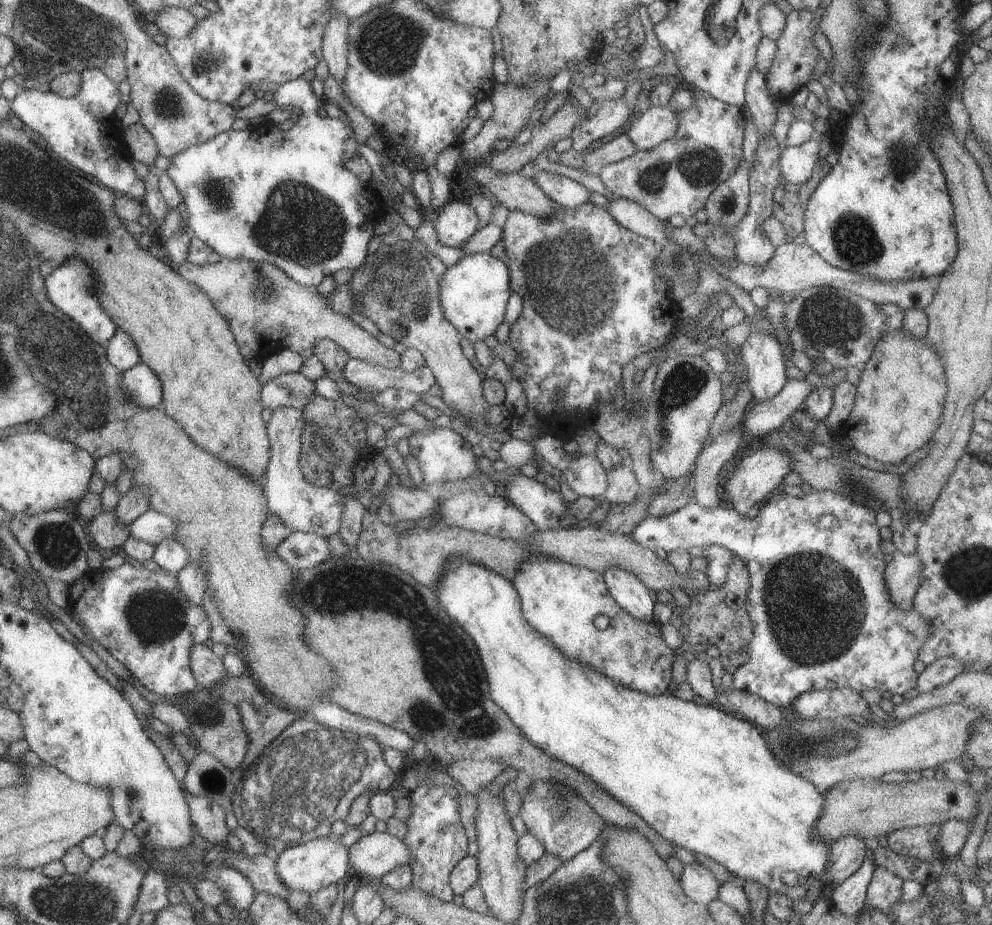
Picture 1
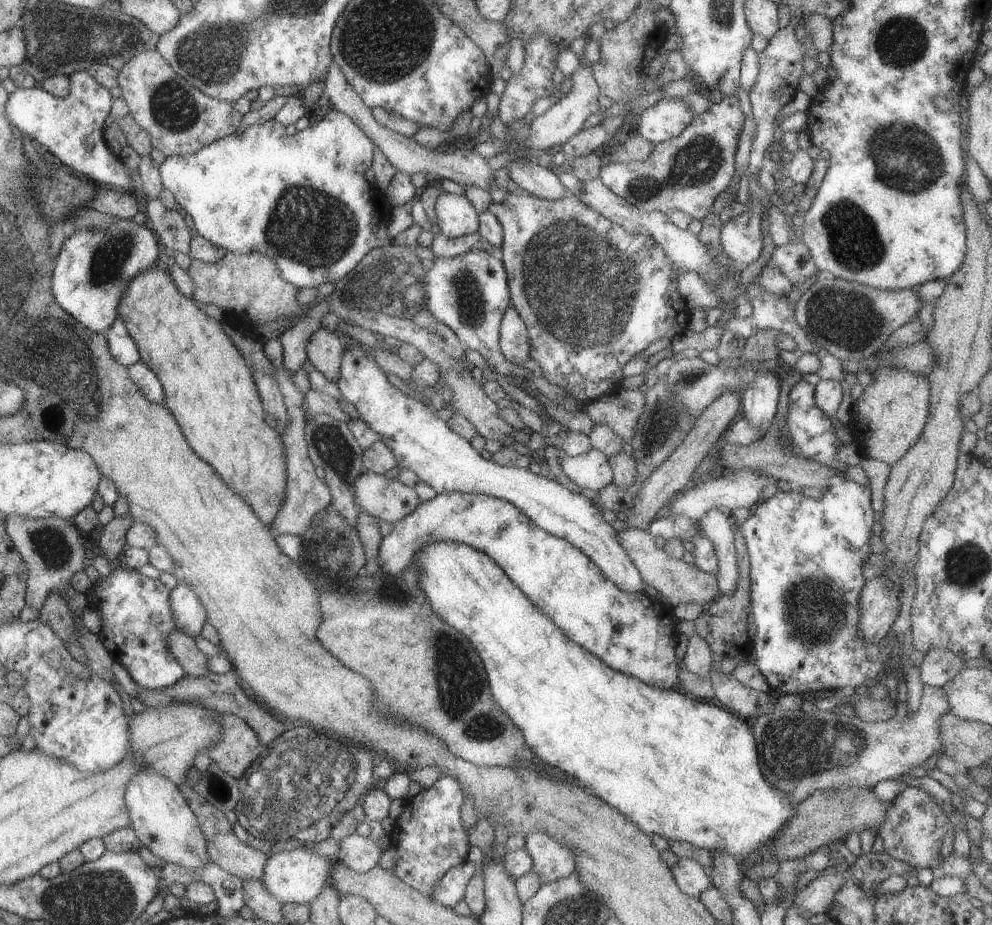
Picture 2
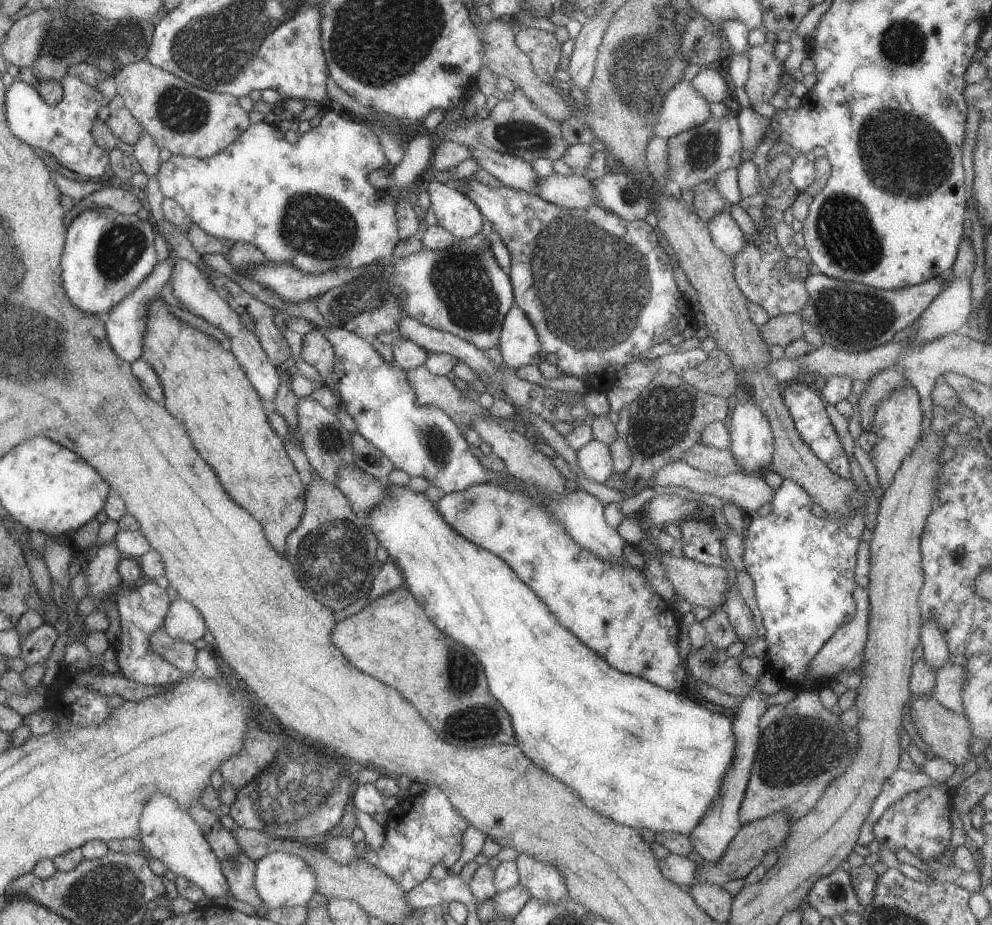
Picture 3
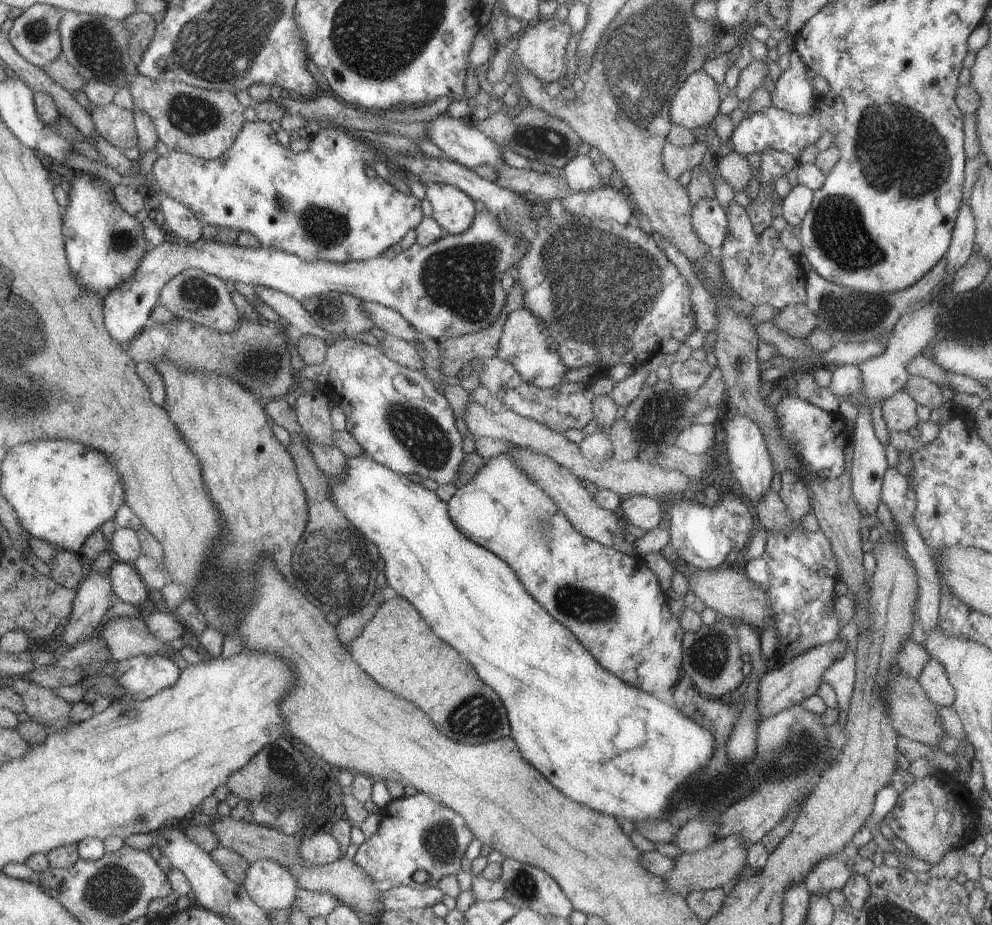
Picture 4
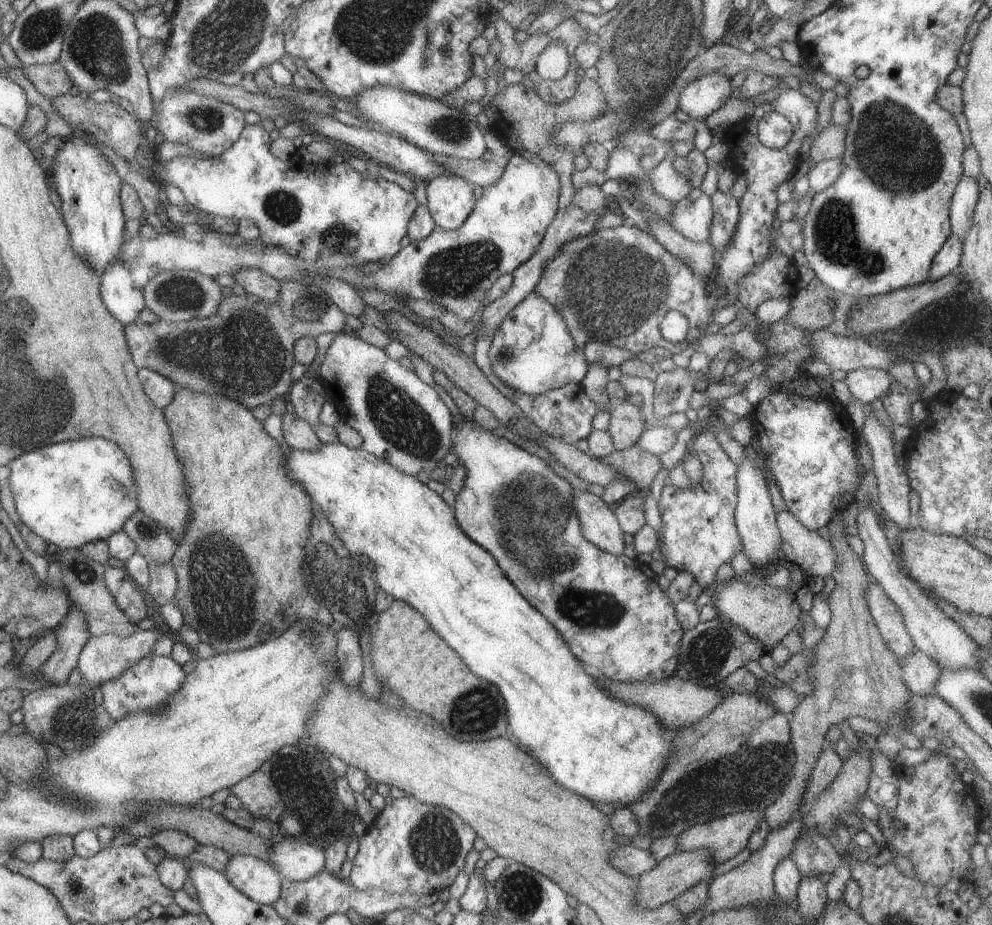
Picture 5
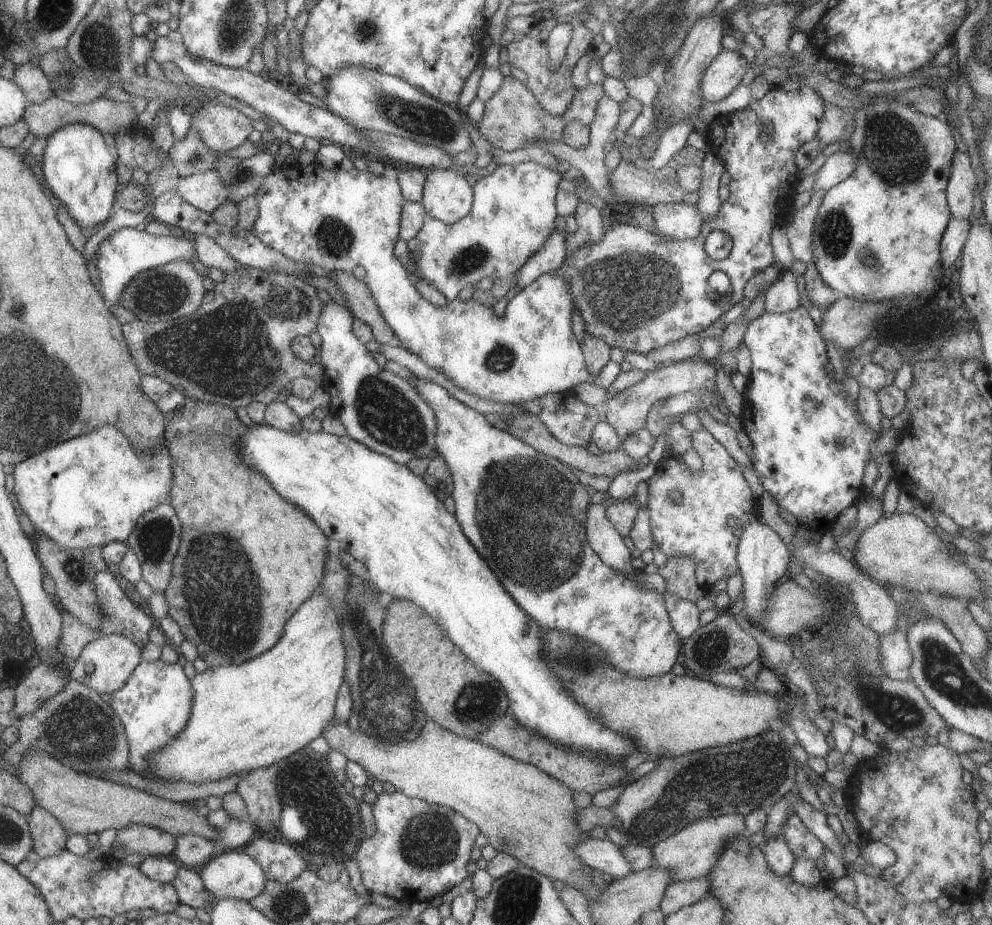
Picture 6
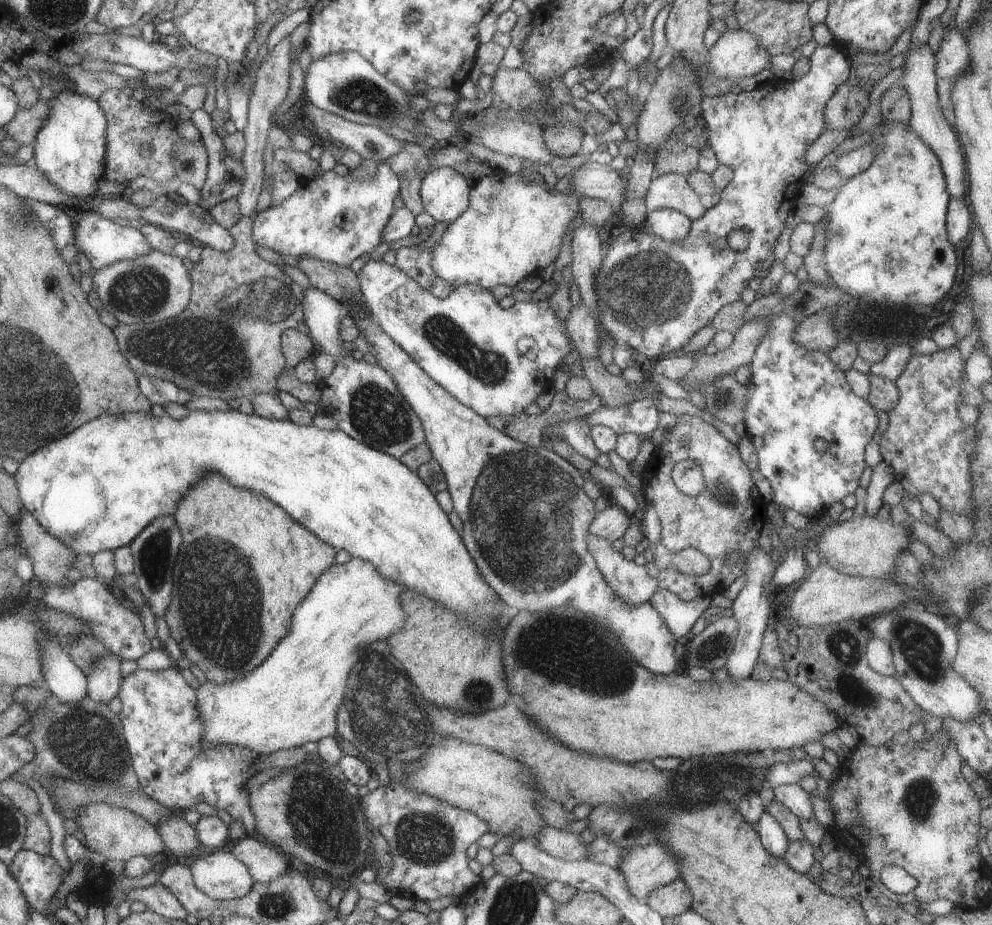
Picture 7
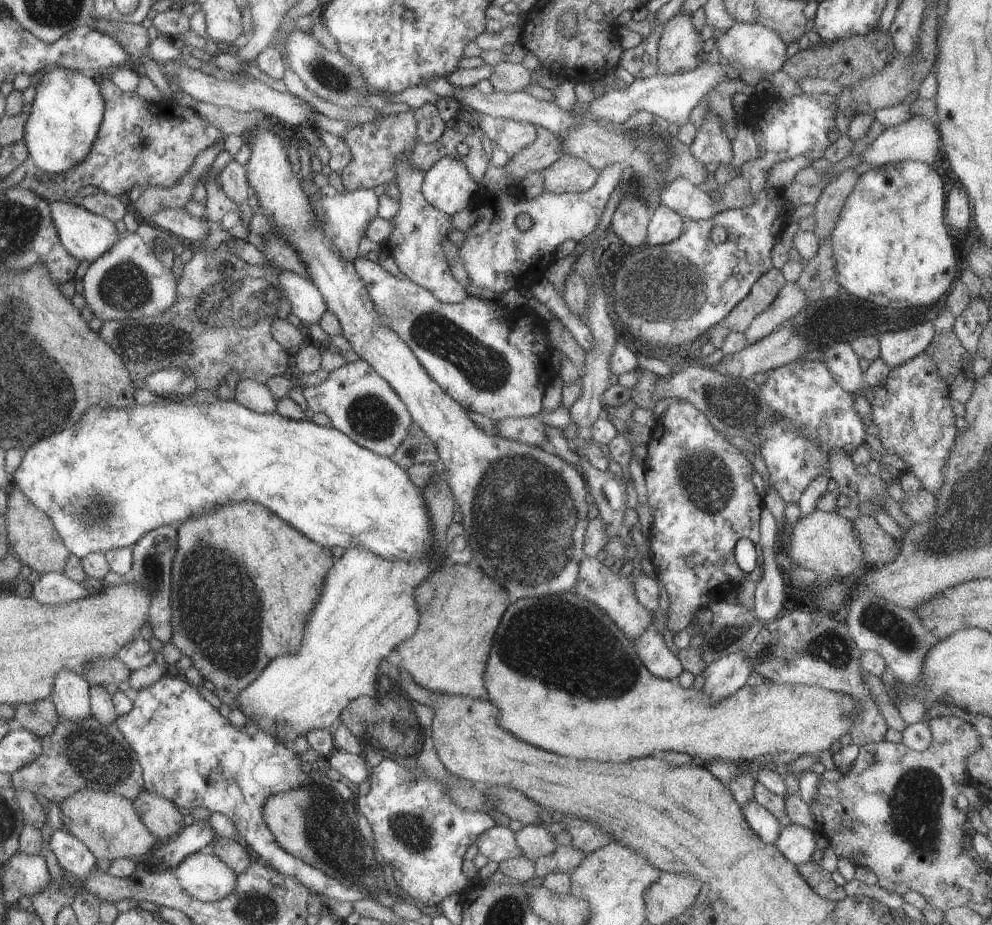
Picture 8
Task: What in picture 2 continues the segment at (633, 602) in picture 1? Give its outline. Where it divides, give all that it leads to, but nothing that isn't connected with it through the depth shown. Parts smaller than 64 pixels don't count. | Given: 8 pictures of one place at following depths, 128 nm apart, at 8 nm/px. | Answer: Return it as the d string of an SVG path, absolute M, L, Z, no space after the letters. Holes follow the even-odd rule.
M354 340L353 345L343 347L340 376L336 383L339 393L338 397L345 402L353 404L362 422L365 422L372 432L383 437L382 442L391 450L397 462L397 467L405 467L413 471L417 479L431 487L436 494L452 491L480 493L513 504L532 524L535 524L535 526L541 528L549 535L561 538L576 547L599 568L599 571L607 580L621 591L632 593L633 595L637 595L639 592L645 594L643 590L644 583L639 577L639 572L629 561L623 548L619 547L618 541L615 539L616 533L612 530L612 527L602 520L602 512L596 508L590 499L585 498L581 493L569 492L567 488L557 484L555 480L550 480L544 474L532 474L529 470L518 468L517 466L500 466L491 460L481 458L480 453L471 446L469 441L449 430L446 422L431 413L433 409L423 406L421 402L393 388L387 382L385 374L378 368L378 365L375 365L374 361L367 357L367 354L362 352L358 346L359 344Z

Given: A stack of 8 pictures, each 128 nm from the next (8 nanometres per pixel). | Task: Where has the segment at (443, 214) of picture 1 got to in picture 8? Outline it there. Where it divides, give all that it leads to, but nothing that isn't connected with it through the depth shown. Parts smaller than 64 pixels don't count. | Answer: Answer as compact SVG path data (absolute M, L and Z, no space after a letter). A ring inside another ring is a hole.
M443 156L424 172L421 194L435 210L447 216L472 206L481 186L471 178L462 162Z

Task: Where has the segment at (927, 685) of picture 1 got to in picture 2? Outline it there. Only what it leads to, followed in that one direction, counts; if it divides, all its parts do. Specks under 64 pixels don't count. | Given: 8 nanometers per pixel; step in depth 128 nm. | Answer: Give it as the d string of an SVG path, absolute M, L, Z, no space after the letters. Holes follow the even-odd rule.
M932 649L924 655L919 666L919 679L923 685L942 688L953 681L963 668L964 662L949 650Z

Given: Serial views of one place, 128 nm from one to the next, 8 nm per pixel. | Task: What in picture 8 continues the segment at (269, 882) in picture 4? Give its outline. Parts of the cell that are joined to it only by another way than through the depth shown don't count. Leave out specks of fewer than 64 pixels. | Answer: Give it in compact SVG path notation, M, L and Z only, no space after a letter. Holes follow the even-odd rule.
M207 850L183 857L171 871L179 888L199 902L221 900L235 888L236 874Z

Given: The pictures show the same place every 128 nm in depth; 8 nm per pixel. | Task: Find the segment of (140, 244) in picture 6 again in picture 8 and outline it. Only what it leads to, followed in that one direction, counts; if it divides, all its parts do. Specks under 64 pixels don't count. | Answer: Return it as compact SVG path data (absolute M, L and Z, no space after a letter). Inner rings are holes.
M59 200L59 202L48 201L48 205L51 224L55 226L55 234L59 238L59 244L78 261L93 262L95 258L99 258L107 248L111 248L121 238L121 233L117 232L117 228L110 220L85 210L83 206L67 204L63 200Z

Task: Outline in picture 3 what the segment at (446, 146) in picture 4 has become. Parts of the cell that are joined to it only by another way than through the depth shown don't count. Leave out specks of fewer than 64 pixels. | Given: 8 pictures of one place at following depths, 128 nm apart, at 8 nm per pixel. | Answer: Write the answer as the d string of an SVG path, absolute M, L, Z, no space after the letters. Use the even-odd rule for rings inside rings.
M482 145L468 147L480 169L484 169L493 178L496 178L502 186L535 193L536 185L540 178L533 172L531 162L522 160L509 154L499 153Z

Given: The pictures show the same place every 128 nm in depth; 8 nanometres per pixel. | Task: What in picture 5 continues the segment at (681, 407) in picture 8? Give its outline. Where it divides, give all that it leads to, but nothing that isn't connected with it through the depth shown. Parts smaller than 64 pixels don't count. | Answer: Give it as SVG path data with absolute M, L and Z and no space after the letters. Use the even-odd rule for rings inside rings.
M705 430L693 437L689 446L703 467L703 476L691 482L691 490L672 488L668 482L663 486L657 504L663 524L658 546L665 558L665 565L677 572L690 573L694 582L709 591L715 584L717 568L723 563L729 563L735 552L743 549L734 520L737 470L717 444L714 430ZM696 481L701 484L697 485Z

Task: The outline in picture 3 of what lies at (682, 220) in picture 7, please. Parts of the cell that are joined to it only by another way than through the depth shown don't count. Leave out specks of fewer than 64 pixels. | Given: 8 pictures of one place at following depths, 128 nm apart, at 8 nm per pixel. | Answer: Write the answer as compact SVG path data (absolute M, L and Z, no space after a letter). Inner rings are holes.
M724 209L714 215L709 223L705 224L711 236L712 244L730 260L740 251L745 250L746 240L743 238L743 232L739 230L737 222Z

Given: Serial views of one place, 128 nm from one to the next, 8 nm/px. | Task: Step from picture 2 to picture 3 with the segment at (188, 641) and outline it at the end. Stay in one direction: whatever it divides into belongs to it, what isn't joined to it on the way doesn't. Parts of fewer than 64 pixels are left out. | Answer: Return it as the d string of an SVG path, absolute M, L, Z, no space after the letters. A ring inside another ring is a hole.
M163 627L149 634L148 646L152 652L167 660L167 663L176 667L182 674L193 675L198 672L195 664L198 651L195 646L192 643L171 638Z

